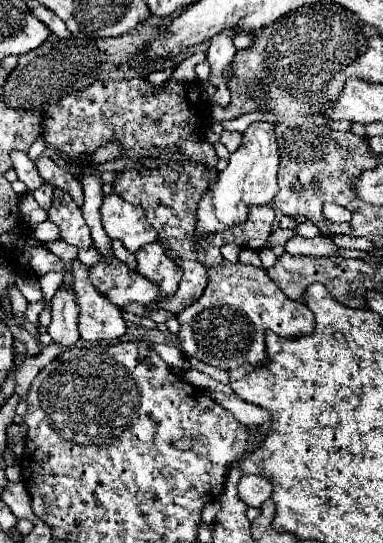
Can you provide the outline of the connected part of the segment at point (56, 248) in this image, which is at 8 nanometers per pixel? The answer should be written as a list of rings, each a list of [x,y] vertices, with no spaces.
[[[62,240],[46,243],[45,247],[56,256],[60,257],[66,265],[65,270],[71,269],[71,264],[77,258],[78,249]]]

